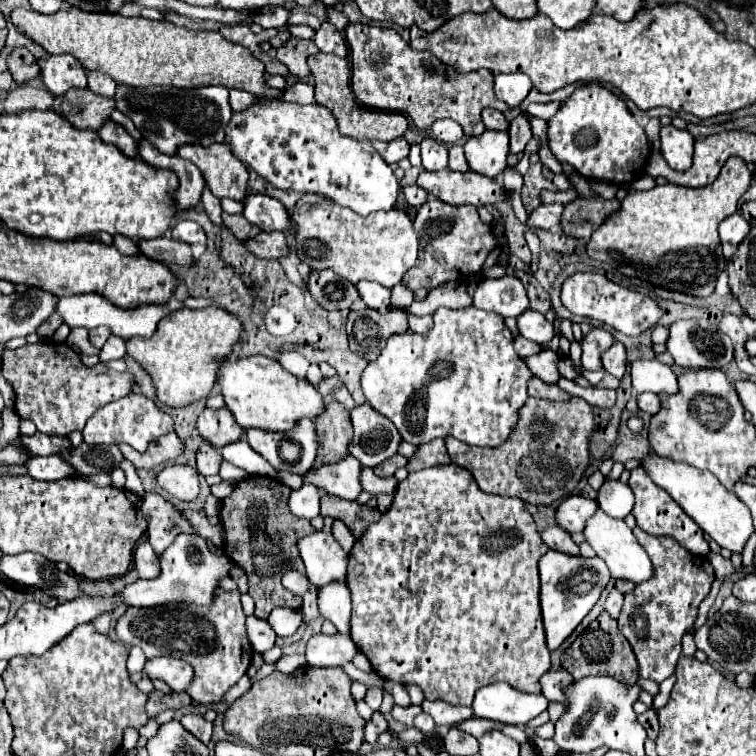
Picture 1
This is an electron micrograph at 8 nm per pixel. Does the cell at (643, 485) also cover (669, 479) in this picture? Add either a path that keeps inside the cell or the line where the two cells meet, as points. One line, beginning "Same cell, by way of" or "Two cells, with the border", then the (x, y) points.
Two cells, with the border (642, 467), (655, 481), (655, 484), (664, 488), (671, 495), (671, 498), (674, 498), (679, 503), (685, 514), (688, 514), (703, 529), (704, 533)

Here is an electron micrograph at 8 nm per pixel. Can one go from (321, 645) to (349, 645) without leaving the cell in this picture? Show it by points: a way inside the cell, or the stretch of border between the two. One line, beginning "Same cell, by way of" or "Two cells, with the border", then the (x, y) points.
Same cell, by way of (335, 649)

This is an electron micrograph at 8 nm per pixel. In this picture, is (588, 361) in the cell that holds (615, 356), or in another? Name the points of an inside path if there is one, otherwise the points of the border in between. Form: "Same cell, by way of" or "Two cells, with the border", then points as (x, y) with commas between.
Two cells, with the border (604, 368), (602, 363), (603, 354), (609, 348), (611, 348), (612, 343), (615, 343), (616, 341)

